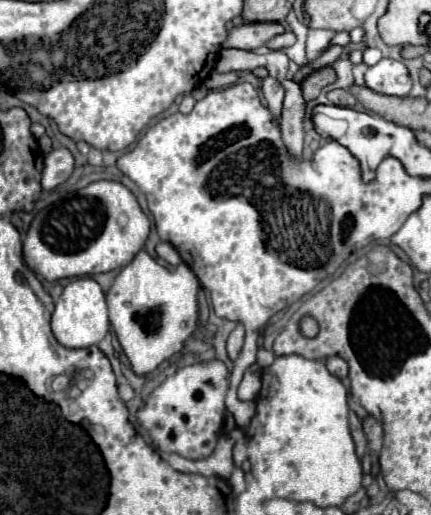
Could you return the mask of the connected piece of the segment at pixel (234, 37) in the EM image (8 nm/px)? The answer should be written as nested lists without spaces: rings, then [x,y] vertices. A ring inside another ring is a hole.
[[[263,22],[241,24],[241,26],[229,30],[229,36],[223,42],[223,48],[255,50],[261,44],[269,42],[277,34],[283,34],[283,26],[281,24],[263,24]]]

